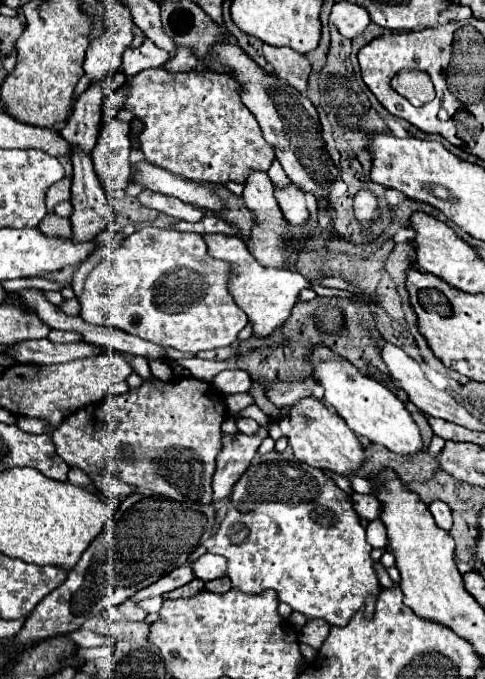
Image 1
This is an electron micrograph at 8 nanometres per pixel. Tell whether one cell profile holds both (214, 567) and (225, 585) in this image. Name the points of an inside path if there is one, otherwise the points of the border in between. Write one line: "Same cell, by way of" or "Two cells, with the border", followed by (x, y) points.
Two cells, with the border (207, 582), (226, 576)

